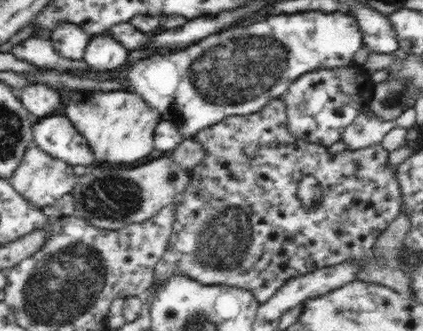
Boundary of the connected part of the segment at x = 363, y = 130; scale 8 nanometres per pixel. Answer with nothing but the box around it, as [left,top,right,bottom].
[342,112,395,150]

